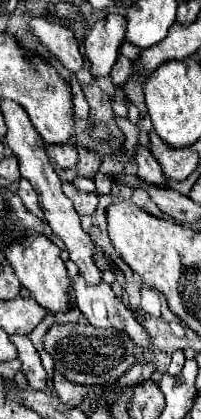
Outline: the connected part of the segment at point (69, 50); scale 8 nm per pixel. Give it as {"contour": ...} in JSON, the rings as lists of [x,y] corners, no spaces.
{"contour":[[[35,17],[29,21],[29,29],[63,67],[67,67],[71,73],[77,73],[81,69],[83,55],[79,53],[75,35],[67,27]]]}

